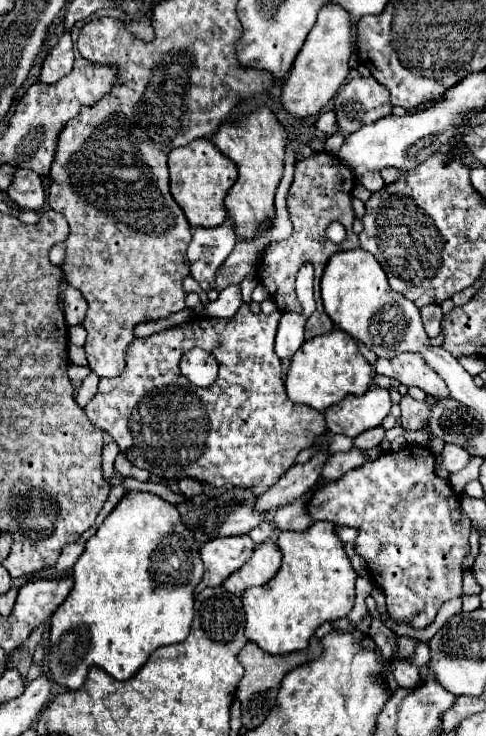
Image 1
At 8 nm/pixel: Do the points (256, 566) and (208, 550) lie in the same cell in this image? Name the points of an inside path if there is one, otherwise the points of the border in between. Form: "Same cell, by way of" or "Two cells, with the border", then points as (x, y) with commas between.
Two cells, with the border (223, 584), (224, 580), (231, 573), (241, 569), (251, 559), (256, 546)

